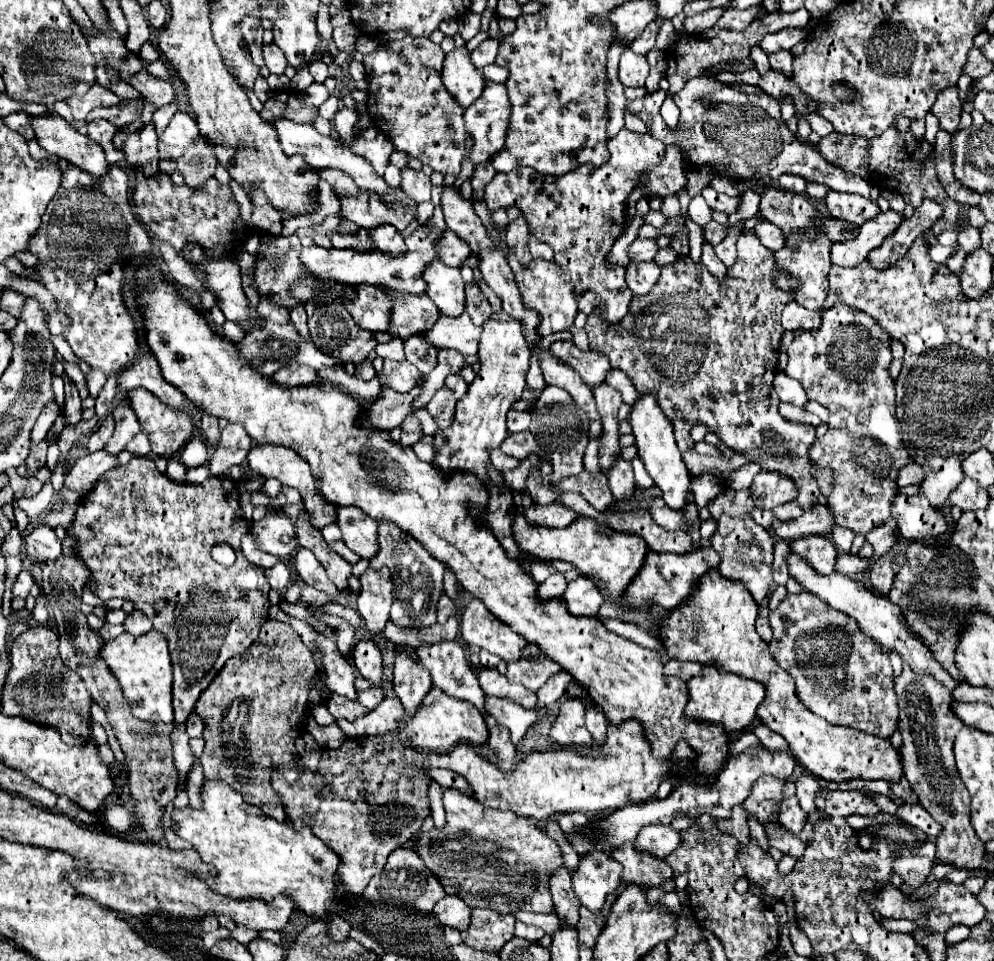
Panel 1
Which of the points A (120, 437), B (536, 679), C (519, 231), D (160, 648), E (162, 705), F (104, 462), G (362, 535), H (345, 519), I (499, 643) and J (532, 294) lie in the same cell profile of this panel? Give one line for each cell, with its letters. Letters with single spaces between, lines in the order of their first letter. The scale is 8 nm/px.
A
B
C
D E
F
G H
I
J

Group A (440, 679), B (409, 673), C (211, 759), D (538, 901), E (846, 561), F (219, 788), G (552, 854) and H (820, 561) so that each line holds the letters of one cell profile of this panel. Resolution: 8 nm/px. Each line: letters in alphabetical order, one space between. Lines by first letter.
A
B
C
D G
E
F
H

